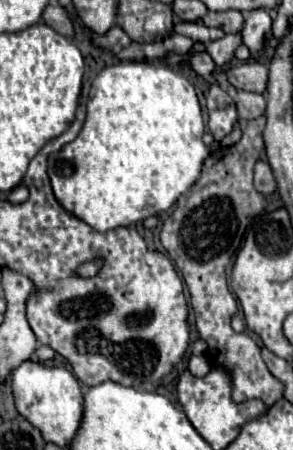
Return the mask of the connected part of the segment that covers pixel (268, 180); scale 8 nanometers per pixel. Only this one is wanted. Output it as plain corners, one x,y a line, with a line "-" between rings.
258,160
254,166
254,188
264,196
270,196
276,190
276,180
272,176
270,164
264,160

